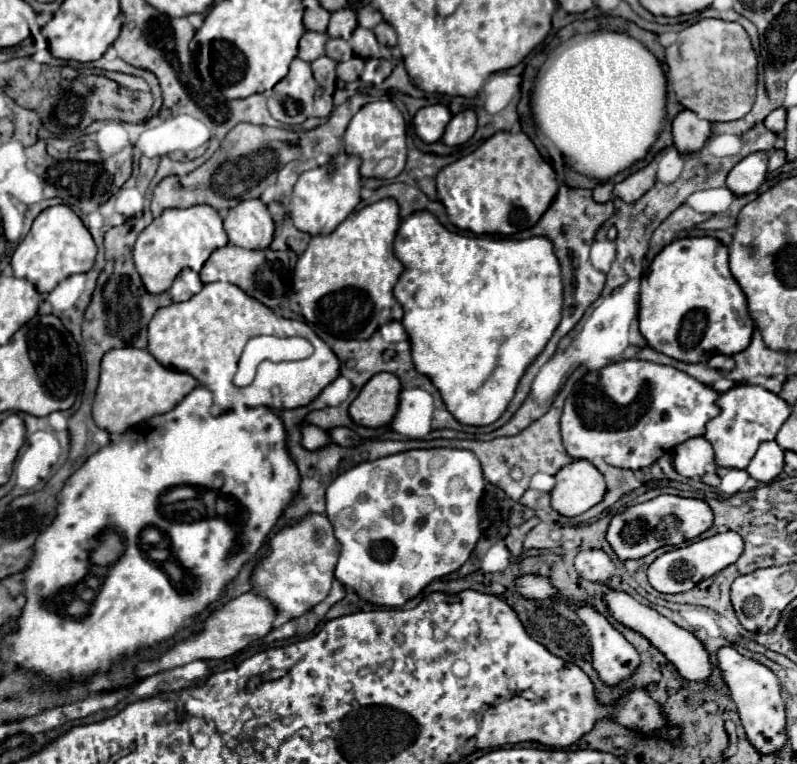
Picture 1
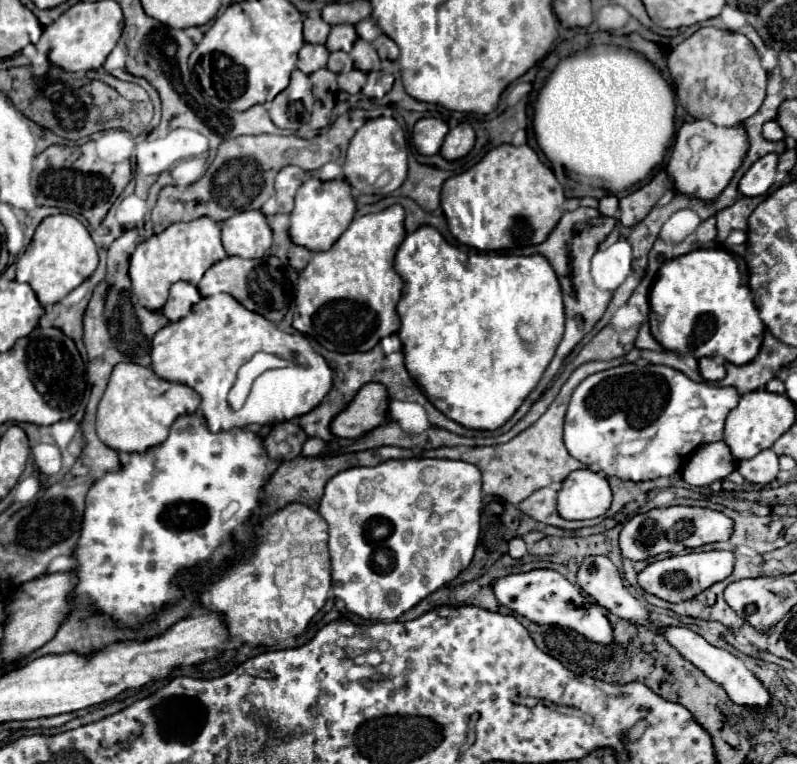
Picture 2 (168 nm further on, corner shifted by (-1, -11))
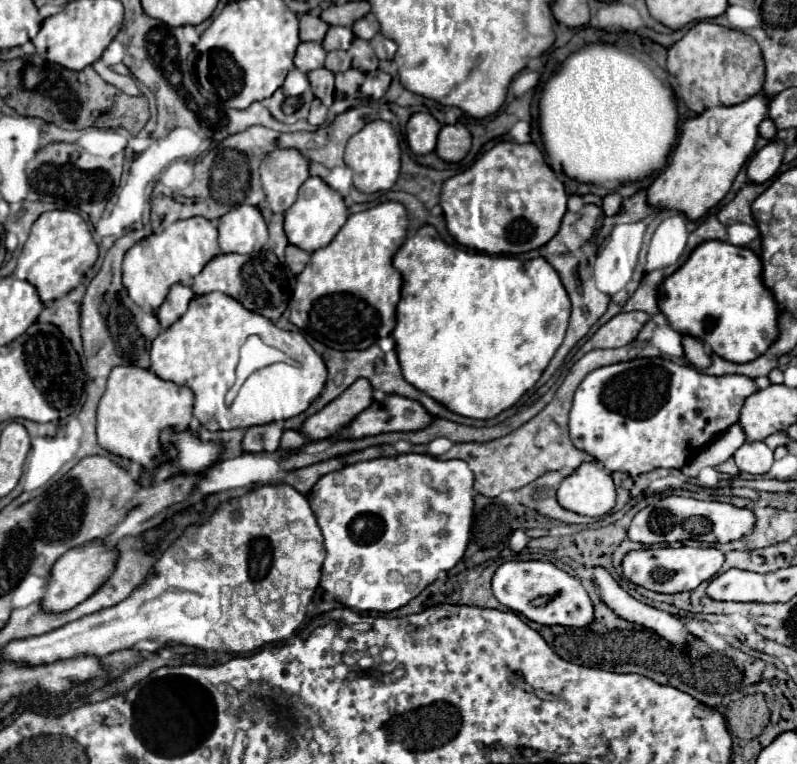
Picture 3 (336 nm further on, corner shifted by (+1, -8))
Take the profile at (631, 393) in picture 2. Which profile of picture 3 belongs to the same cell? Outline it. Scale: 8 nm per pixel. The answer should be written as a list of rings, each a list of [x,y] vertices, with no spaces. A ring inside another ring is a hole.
[[[633,359],[591,371],[575,391],[569,413],[571,441],[577,449],[593,455],[607,471],[623,471],[631,477],[657,467],[681,469],[695,451],[737,423],[741,407],[749,395],[759,391],[755,379],[745,375],[707,375],[693,367],[677,365],[669,359]]]

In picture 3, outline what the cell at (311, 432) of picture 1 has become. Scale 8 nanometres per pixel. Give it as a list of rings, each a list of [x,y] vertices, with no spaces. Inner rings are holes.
[[[267,423],[267,425],[255,425],[245,431],[241,447],[247,453],[273,453],[279,449],[279,439],[281,439],[281,425],[277,423]]]

